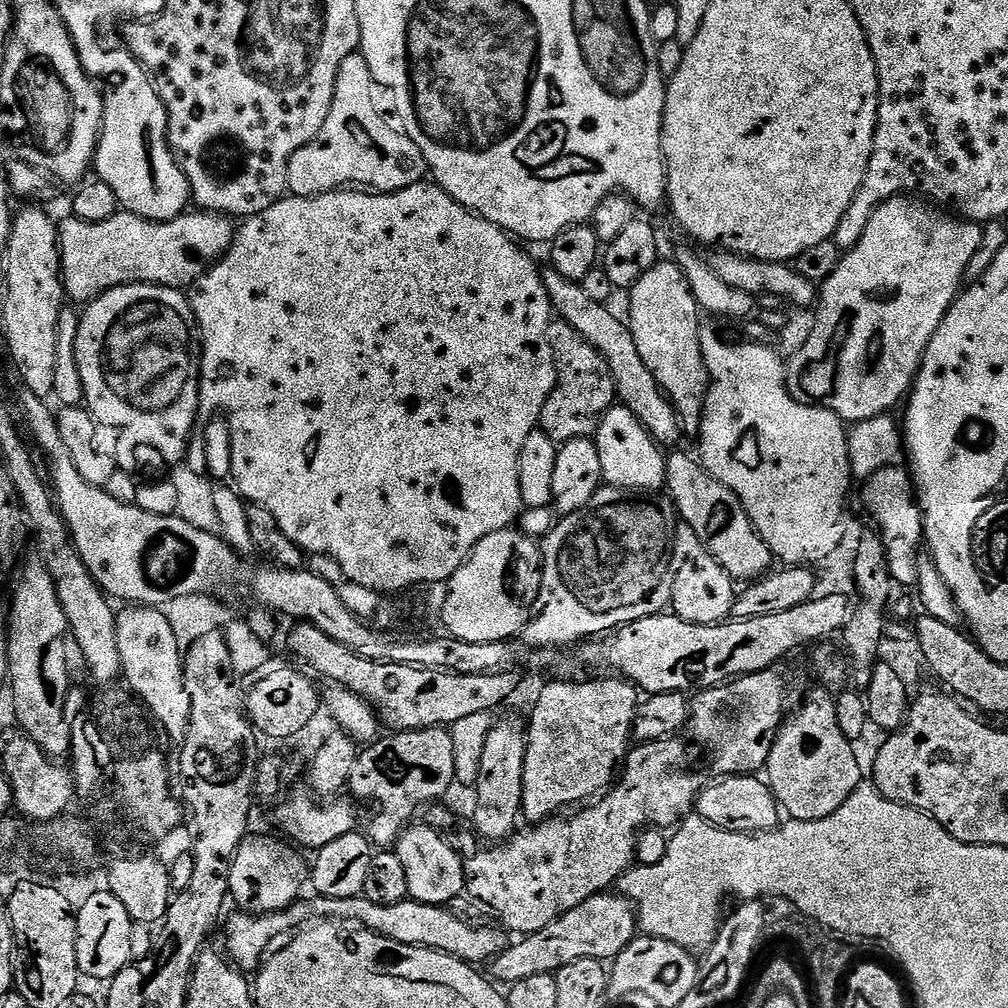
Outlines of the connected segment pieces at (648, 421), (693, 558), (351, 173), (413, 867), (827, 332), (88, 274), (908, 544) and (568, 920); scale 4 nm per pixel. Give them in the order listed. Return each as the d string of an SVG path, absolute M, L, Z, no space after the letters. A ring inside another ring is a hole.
M551 266L545 267L542 275L553 313L574 326L574 330L578 330L578 334L582 334L582 338L586 338L586 342L590 342L590 346L594 346L594 350L602 354L606 366L610 366L616 395L622 401L623 407L628 408L634 418L638 418L638 422L646 426L647 432L656 439L657 444L668 450L675 449L679 445L676 443L682 440L680 417L672 401L662 393L654 374L650 374L646 362L642 362L638 355L638 345L634 343L634 334L628 329L627 323L621 317L619 320L608 309L607 303L594 302L594 298L586 294L583 283L562 278L562 274L555 272Z
M683 522L677 523L676 526L670 569L671 584L671 611L682 619L695 624L714 624L723 622L733 615L731 610L734 608L733 577L729 576L723 566L709 554L702 538L698 538L698 534L694 534L694 530L690 530L690 526Z
M362 54L348 56L338 66L338 82L330 114L311 143L290 158L288 192L294 196L321 196L327 192L359 186L376 192L400 192L421 183L428 172L424 152L411 136L391 128L380 117L372 98L374 81Z
M427 823L405 827L394 845L394 851L402 862L406 874L408 896L423 904L451 905L459 892L465 891L464 862L461 853L455 852L441 833Z
M912 194L891 196L889 200L880 203L874 210L874 214L870 214L870 222L866 222L866 230L862 230L862 238L853 248L847 249L841 255L837 262L837 268L819 285L818 307L815 309L815 312L817 311L816 325L813 326L808 341L792 357L789 355L786 360L789 394L799 404L823 405L823 407L829 408L831 412L838 414L840 420L852 426L870 418L878 418L884 413L891 413L893 411L891 408L900 399L901 403L911 393L912 384L916 381L916 373L920 371L920 363L924 357L926 346L930 342L930 338L934 338L942 318L948 313L950 306L961 291L962 285L965 283L966 266L970 266L970 258L974 258L978 246L982 246L983 237L984 230L979 223L963 219L956 214L949 214L947 211L933 206L927 199L917 198Z
M123 210L106 222L68 218L58 228L60 270L67 299L91 302L123 284L161 284L164 288L187 289L228 253L236 229L229 217L203 210L192 210L163 222L144 220Z
M896 462L888 464L866 480L863 485L864 508L872 515L872 524L884 544L889 576L897 585L912 586L916 584L916 547L921 547L924 538L924 517L920 515L920 501L916 499L912 473L907 467L899 466Z
M612 890L593 892L548 926L542 926L542 930L527 933L517 939L520 940L517 944L509 948L507 945L497 953L490 964L491 979L501 985L511 986L534 974L555 974L572 960L611 961L630 941L636 939L637 928L638 921L631 900L624 899L623 895Z

